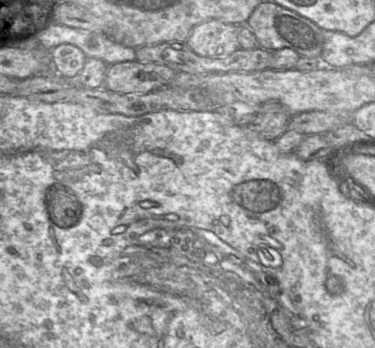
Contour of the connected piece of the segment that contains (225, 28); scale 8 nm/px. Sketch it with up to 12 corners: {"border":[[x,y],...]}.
{"border":[[211,19],[195,25],[186,44],[203,57],[240,48],[236,24]]}

